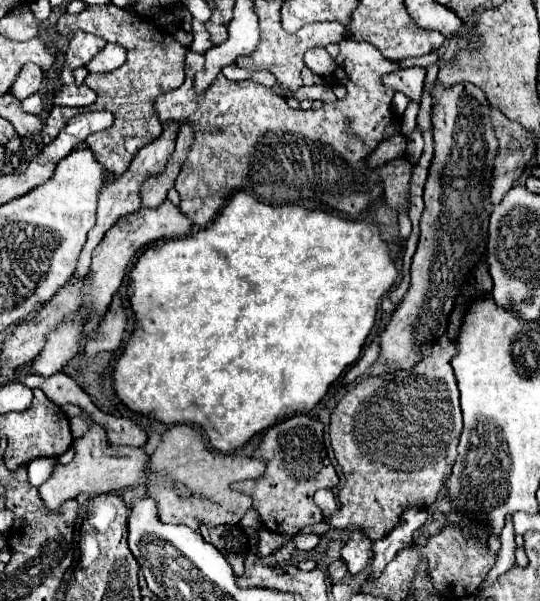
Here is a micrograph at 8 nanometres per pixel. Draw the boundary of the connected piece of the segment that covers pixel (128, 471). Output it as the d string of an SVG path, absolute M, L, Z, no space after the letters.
M92 425L90 431L74 443L74 459L68 465L56 465L52 477L38 487L38 495L48 511L58 511L64 501L76 499L82 493L86 493L88 497L96 497L100 493L112 493L134 487L142 497L148 483L146 461L148 455L144 449L110 445L104 437L104 429L100 425Z

